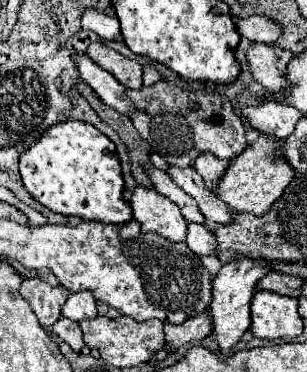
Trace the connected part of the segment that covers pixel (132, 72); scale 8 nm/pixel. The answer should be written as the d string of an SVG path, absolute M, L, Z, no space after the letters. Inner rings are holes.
M95 42L89 46L87 56L107 72L111 72L125 88L139 90L143 86L143 68L137 60L129 60L119 52Z

